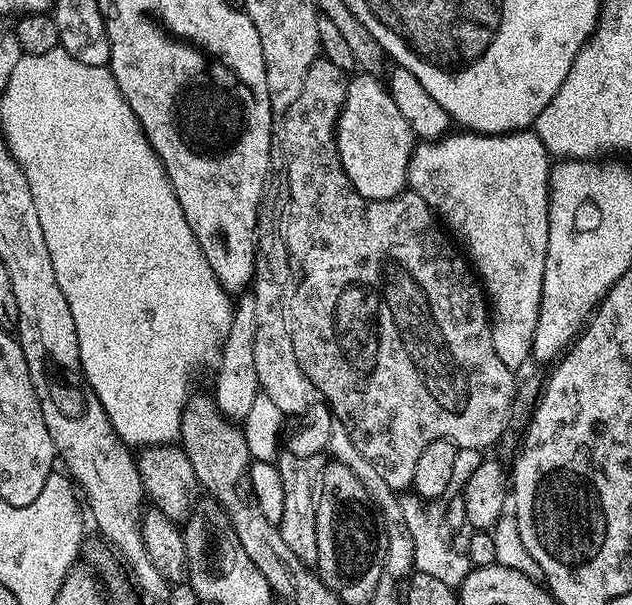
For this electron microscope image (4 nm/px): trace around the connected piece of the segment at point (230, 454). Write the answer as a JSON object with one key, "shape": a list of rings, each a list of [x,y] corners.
{"shape":[[[193,395],[187,401],[179,420],[181,447],[192,461],[195,481],[211,493],[240,492],[239,484],[244,484],[245,474],[250,470],[252,456],[246,445],[246,437],[238,424],[232,423],[218,409],[214,396]]]}

